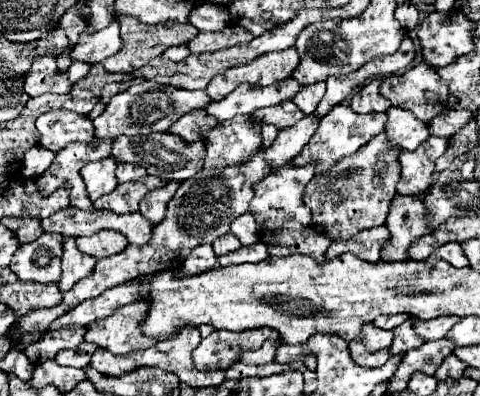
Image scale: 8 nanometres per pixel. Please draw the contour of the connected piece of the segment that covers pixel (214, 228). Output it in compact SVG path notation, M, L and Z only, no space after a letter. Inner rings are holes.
M314 114L304 116L294 126L280 130L274 144L268 150L254 154L250 158L250 162L246 162L244 166L230 166L226 170L200 170L198 174L194 174L194 178L184 180L168 204L166 218L154 228L154 236L146 246L130 244L130 246L126 246L124 252L98 260L92 274L82 278L82 282L76 282L74 290L68 290L64 294L64 300L60 306L54 306L48 310L36 310L36 312L24 314L16 320L16 326L22 326L22 330L26 330L26 338L22 338L22 350L28 344L32 344L34 340L38 340L42 336L42 330L46 330L46 326L50 326L50 322L54 322L54 318L60 318L60 314L66 314L66 310L78 306L78 302L96 298L104 290L124 284L130 278L136 278L140 274L152 274L158 270L180 268L182 262L190 256L190 252L196 246L214 242L216 238L226 234L230 230L230 224L234 222L234 218L248 212L254 182L262 180L270 172L274 172L278 166L288 164L306 146L306 142L316 132L316 128L318 128L318 122L314 120Z

